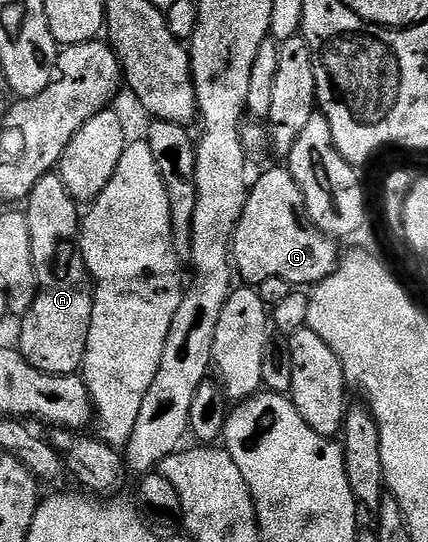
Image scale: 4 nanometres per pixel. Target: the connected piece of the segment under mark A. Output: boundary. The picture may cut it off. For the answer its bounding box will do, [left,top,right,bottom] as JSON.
[17,173,94,375]

